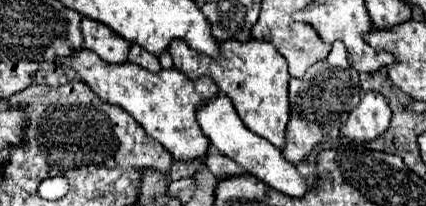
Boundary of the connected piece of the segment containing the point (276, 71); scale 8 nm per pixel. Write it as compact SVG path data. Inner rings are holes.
M173 40L169 46L169 54L175 62L175 68L181 70L187 78L197 80L201 76L209 76L211 80L215 80L219 92L231 98L239 118L251 132L269 140L279 150L285 148L285 128L289 122L287 86L291 76L287 72L285 58L277 54L273 44L261 40L249 40L247 44L241 44L237 40L221 42L221 58L215 60L199 54L197 50L191 50L181 40Z

